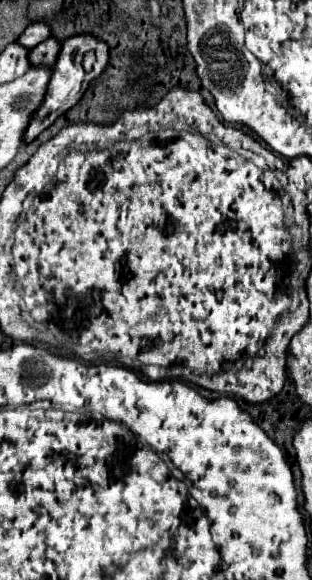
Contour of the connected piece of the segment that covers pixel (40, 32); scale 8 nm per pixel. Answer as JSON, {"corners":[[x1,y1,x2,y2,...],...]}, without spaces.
{"corners":[[36,20,36,22,32,22,32,24,22,32,22,36,18,38,18,42,24,44,26,48,34,48,36,44,44,42,44,40,50,38,50,36,52,36,50,24,48,24,46,20]]}

